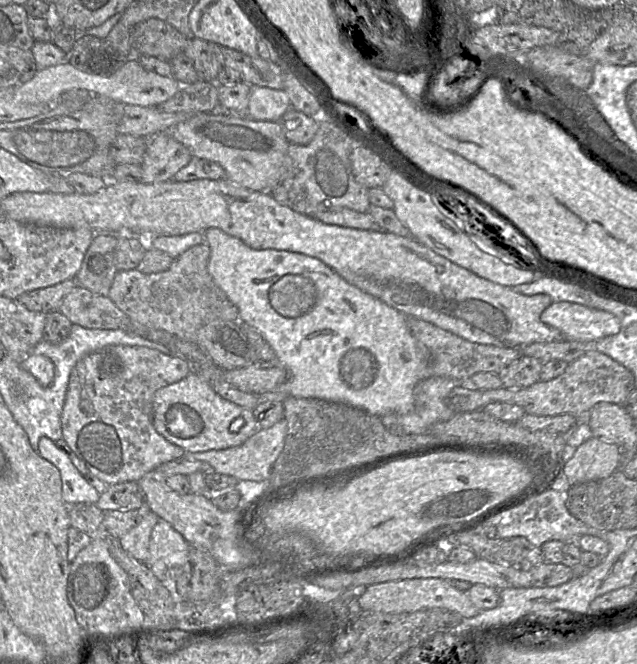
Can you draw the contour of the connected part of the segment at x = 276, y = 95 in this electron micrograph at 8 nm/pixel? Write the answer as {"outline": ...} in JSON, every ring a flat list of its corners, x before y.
{"outline":[[251,86,248,106,244,114,253,120,279,122,291,103,284,90]]}

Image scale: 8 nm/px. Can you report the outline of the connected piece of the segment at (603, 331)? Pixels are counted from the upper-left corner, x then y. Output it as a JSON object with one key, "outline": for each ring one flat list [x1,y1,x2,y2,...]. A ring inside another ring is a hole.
{"outline":[[568,301,552,302,540,320,558,329,564,339,580,342,597,342,621,329,614,314]]}

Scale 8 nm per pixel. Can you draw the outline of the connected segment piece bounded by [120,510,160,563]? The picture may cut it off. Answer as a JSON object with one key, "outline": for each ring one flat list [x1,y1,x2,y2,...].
{"outline":[[144,510,141,522,120,539,122,548,138,561,147,562,152,530,159,519,152,511]]}

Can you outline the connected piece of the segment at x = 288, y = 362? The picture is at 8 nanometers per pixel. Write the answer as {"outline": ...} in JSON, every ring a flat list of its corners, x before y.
{"outline":[[217,228,207,229,203,232,203,236,205,243,210,248,208,271,214,282,238,308,239,321,253,327,267,341,274,350,279,364,288,371,288,379,277,387,275,391,258,395,261,401,284,401,288,396,337,401,348,403,379,417,391,413,404,415,411,411,414,405,415,386,421,380,431,376,429,376,429,354,425,347,409,331,406,315,373,295,348,283,333,269,315,257,285,250,256,250,247,246,240,239,230,236]]}

